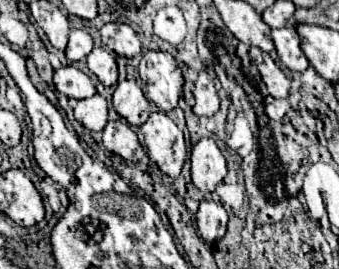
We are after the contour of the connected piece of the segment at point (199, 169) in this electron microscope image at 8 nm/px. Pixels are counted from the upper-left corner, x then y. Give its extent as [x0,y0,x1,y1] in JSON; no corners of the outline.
[192,139,226,193]

